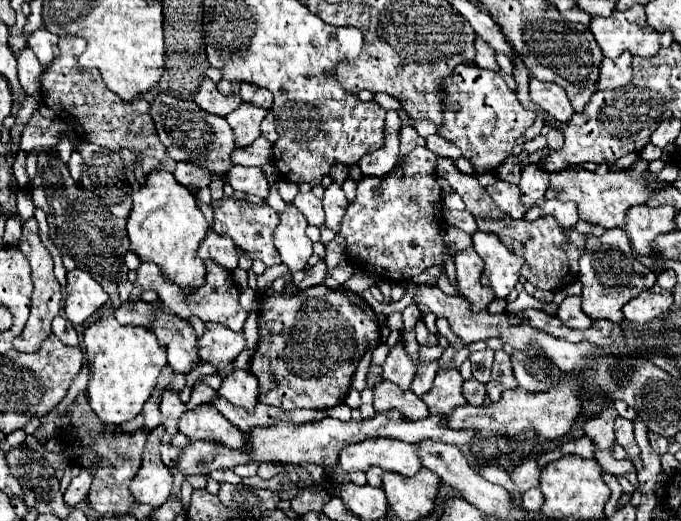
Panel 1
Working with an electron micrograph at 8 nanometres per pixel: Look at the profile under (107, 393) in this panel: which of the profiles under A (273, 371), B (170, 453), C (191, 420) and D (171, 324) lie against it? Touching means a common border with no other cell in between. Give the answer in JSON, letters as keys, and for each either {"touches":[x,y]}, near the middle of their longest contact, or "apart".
{"A":"apart","B":"apart","C":"apart","D":{"touches":[161,345]}}

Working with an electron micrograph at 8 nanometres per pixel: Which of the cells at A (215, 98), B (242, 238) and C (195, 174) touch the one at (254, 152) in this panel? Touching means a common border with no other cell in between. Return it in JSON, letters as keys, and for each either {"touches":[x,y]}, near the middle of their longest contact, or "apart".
{"A":"apart","B":"apart","C":"apart"}

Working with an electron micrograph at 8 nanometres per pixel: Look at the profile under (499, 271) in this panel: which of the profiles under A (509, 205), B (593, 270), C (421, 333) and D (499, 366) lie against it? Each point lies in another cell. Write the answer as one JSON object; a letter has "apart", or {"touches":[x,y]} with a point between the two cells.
{"A":"apart","B":"apart","C":"apart","D":"apart"}

